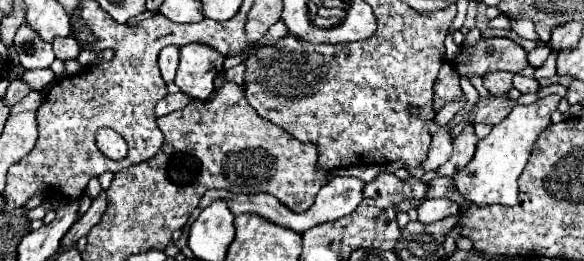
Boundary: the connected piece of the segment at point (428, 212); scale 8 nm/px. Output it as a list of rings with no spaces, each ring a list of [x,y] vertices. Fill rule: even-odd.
[[[440,197],[440,199],[424,199],[416,211],[418,211],[420,223],[434,223],[434,221],[440,221],[444,217],[458,215],[458,209],[460,207],[454,201]]]

